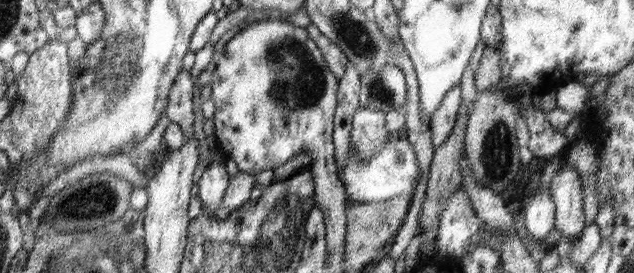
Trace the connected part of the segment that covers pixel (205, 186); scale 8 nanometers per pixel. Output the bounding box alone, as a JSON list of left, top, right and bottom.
[197,163,230,212]

